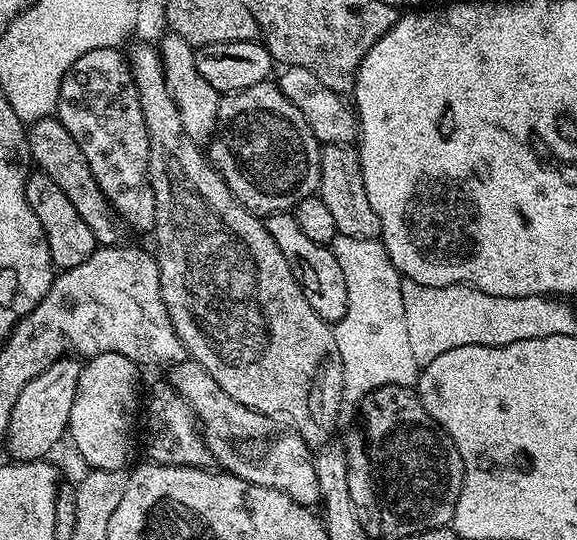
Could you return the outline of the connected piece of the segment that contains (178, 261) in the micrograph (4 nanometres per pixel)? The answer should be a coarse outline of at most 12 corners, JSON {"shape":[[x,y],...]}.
{"shape":[[128,63],[168,318],[242,406],[331,443],[333,327]]}

